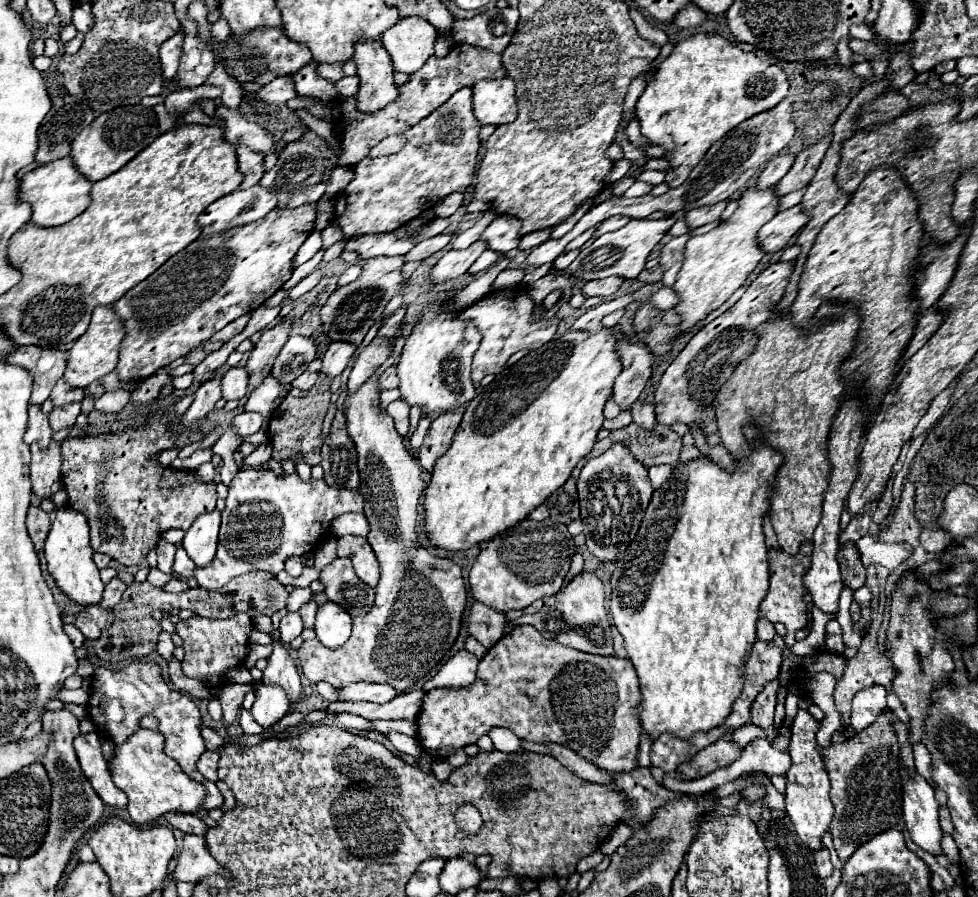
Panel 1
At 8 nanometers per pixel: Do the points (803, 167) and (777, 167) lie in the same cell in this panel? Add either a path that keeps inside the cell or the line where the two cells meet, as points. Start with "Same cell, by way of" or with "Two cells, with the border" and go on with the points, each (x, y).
Two cells, with the border (773, 188), (786, 176), (788, 170), (792, 168), (795, 162), (795, 155)

